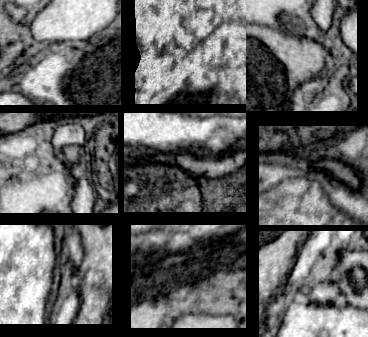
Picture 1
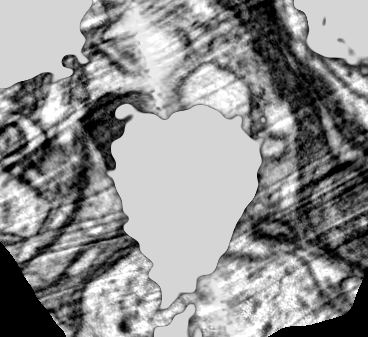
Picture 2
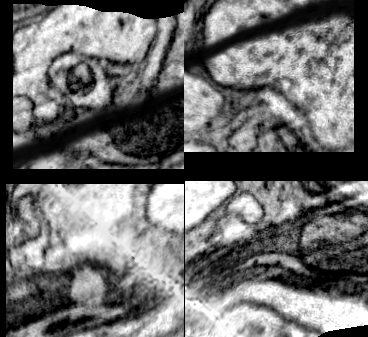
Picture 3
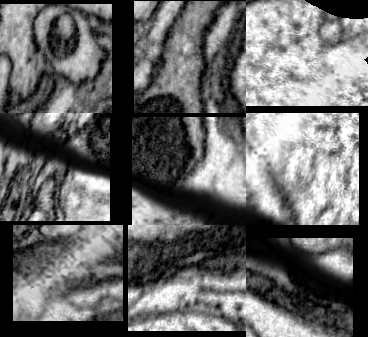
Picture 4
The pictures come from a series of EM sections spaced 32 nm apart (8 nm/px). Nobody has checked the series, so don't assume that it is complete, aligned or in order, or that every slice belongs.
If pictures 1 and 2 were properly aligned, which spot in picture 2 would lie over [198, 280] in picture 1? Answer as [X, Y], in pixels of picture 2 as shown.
[259, 54]

